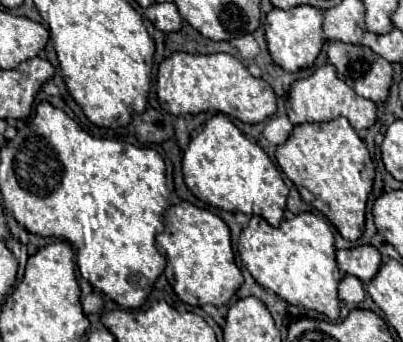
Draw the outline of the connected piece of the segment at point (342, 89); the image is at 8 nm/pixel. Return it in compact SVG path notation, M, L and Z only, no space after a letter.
M325 63L311 77L299 79L299 81L295 81L291 85L289 99L287 99L287 115L289 115L293 125L299 125L299 123L323 123L323 121L331 121L331 119L337 119L337 117L347 117L351 127L355 131L361 131L361 129L367 129L367 127L371 127L375 123L377 105L371 99L359 97L349 85L345 85L337 77L335 67L331 63Z

